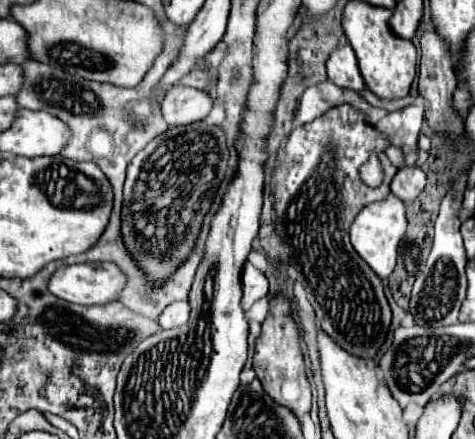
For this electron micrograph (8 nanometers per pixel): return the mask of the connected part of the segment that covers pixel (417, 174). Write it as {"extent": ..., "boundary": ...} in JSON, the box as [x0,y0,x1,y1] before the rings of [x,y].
{"extent":[390,166,426,202],"boundary":[[[416,166],[400,168],[390,184],[392,192],[404,202],[414,202],[418,194],[424,190],[424,186],[426,186],[426,174]]]}

